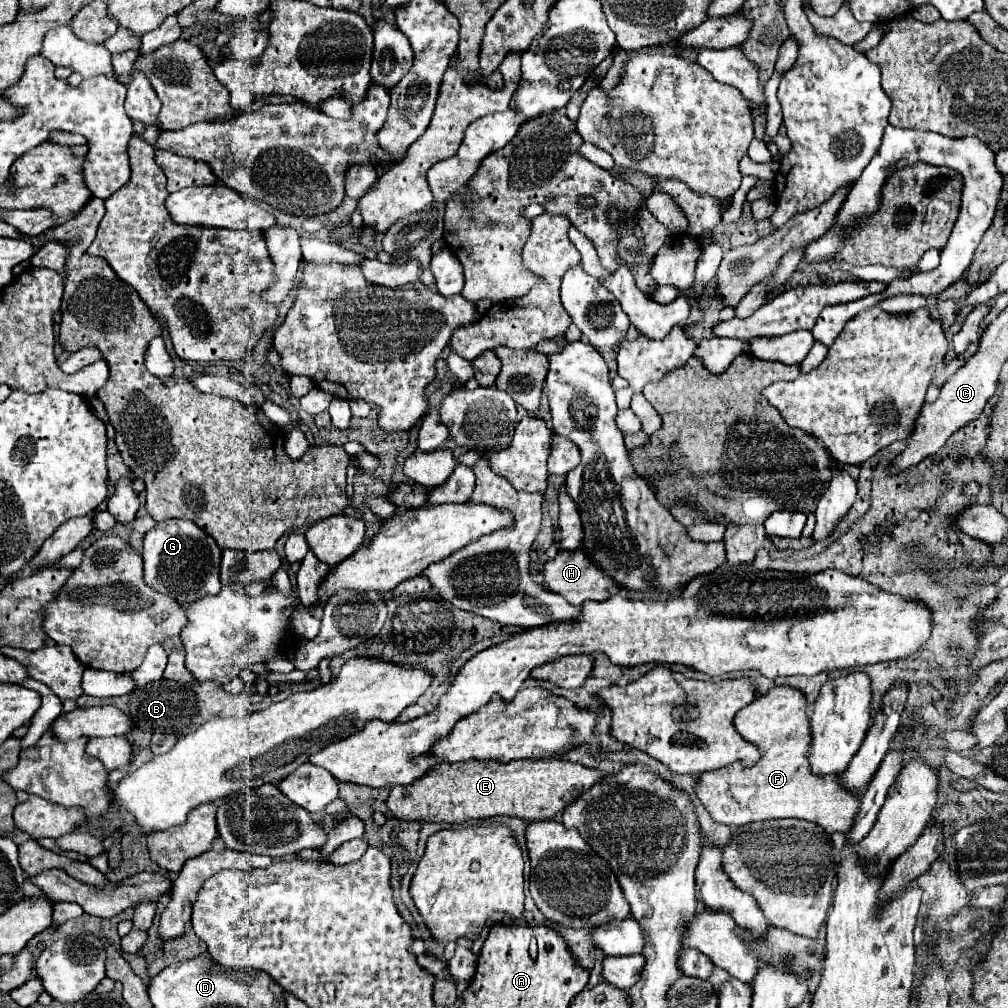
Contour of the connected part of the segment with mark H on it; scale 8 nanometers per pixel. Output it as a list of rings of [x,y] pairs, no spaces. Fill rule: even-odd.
[[[574,549],[574,551],[560,551],[556,555],[556,559],[548,561],[542,569],[544,575],[544,585],[546,589],[554,589],[556,593],[564,595],[574,607],[580,607],[582,601],[604,601],[608,599],[612,593],[624,593],[620,589],[620,585],[614,585],[612,589],[608,587],[608,579],[602,575],[602,569],[590,559],[590,555],[584,549]]]

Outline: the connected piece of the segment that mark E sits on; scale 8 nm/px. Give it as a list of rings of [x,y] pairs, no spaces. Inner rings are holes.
[[[526,759],[510,761],[506,765],[482,765],[482,761],[464,761],[464,763],[440,763],[432,767],[412,785],[394,785],[388,797],[388,807],[394,817],[402,821],[438,821],[438,823],[464,823],[468,819],[482,819],[492,815],[512,815],[526,821],[556,819],[572,801],[580,797],[582,791],[588,791],[592,785],[604,781],[606,773],[598,769],[588,769],[584,765],[564,761],[564,759]]]

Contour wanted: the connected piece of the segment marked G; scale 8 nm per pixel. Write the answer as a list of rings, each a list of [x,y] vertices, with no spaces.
[[[164,519],[156,523],[144,535],[142,557],[144,581],[160,593],[174,597],[182,605],[198,601],[198,597],[204,597],[206,593],[218,593],[222,587],[218,579],[220,547],[208,533],[188,519]]]

